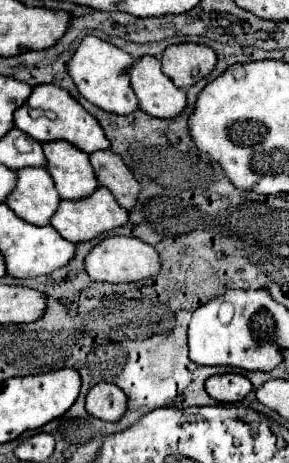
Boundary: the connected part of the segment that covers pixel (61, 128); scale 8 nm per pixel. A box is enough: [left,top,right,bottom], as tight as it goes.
[16,84,108,154]

